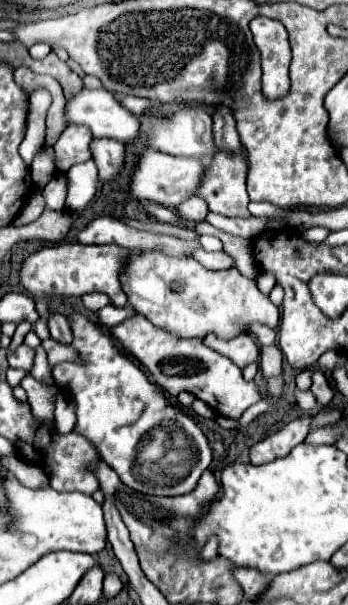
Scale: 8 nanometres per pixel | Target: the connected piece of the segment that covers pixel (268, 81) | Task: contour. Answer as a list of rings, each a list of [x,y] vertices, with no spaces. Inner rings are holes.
[[[255,17],[251,21],[251,33],[255,37],[255,45],[261,51],[263,93],[269,99],[279,99],[289,91],[291,47],[287,31],[275,19]]]

